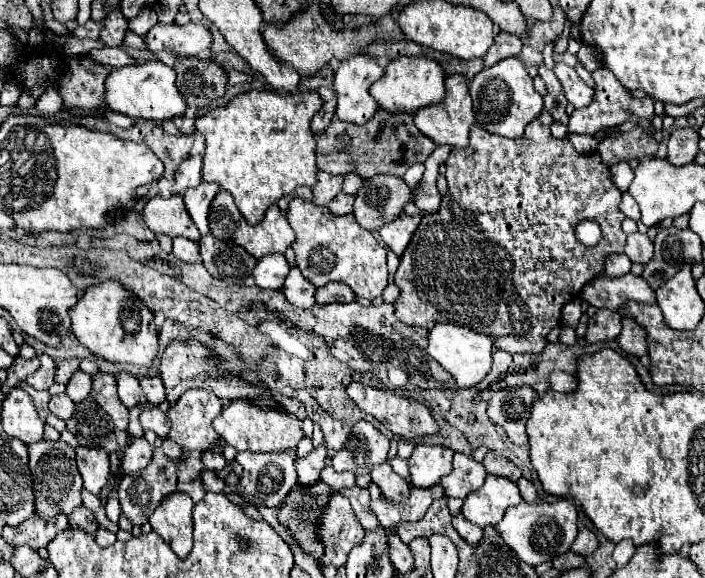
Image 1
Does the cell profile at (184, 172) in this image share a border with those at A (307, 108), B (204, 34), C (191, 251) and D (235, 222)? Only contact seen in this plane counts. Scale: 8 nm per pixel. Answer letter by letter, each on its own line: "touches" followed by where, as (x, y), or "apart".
A: touches (201, 168)
B: apart
C: apart
D: apart

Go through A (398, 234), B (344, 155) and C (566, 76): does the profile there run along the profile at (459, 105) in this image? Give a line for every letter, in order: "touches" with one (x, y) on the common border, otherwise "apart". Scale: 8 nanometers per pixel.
A: apart
B: touches (421, 132)
C: apart

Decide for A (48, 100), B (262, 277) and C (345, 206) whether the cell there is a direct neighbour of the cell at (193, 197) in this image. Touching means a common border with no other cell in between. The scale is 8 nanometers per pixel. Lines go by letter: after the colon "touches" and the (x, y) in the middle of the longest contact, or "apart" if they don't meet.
A: apart
B: apart
C: apart

